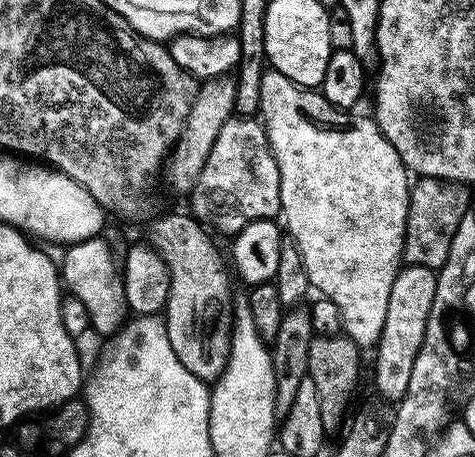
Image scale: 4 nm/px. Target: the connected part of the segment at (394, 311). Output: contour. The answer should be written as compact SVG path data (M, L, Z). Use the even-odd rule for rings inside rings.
M405 265L397 272L395 283L391 283L391 299L387 299L387 319L383 323L381 339L375 346L377 352L377 370L373 373L373 381L377 389L392 403L400 402L401 396L407 391L407 383L411 383L411 367L415 367L417 354L421 352L427 341L429 322L434 316L433 309L437 305L438 274L427 267Z

